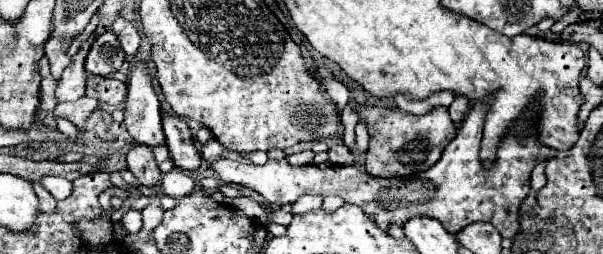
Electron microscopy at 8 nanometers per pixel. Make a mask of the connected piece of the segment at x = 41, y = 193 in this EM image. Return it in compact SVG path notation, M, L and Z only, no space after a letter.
M40 182L34 184L34 186L36 186L36 194L38 194L38 198L40 198L40 210L42 210L42 212L52 212L52 210L56 210L58 200L56 200L54 196L50 196L48 190L40 186Z

